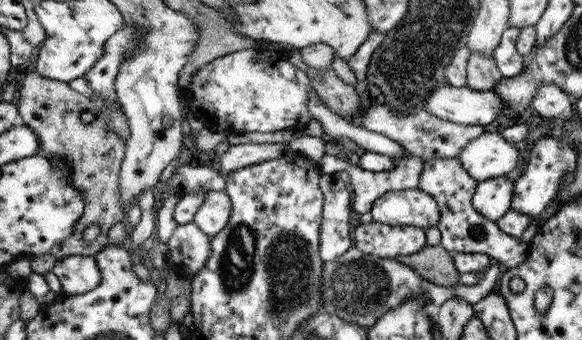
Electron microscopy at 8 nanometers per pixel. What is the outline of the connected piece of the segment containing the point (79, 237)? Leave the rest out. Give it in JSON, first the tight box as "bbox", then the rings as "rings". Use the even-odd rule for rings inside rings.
{"bbox":[17,69,127,263],"rings":[[[34,69],[27,72],[23,80],[18,80],[17,93],[19,98],[18,111],[23,123],[31,126],[38,134],[42,146],[39,155],[59,156],[67,159],[71,167],[71,179],[73,185],[81,191],[85,199],[85,212],[75,224],[74,232],[70,237],[53,246],[50,252],[55,260],[60,263],[69,256],[94,256],[99,250],[105,248],[105,244],[111,244],[111,238],[107,240],[107,232],[113,224],[121,223],[127,213],[127,206],[123,206],[123,200],[119,196],[119,177],[121,176],[122,160],[126,155],[126,141],[115,139],[115,132],[107,130],[107,126],[99,126],[97,116],[92,122],[85,123],[81,119],[83,112],[99,114],[99,110],[89,96],[77,92],[68,83],[42,78]],[[91,226],[99,226],[99,235],[93,241],[85,238],[86,229]]]}

